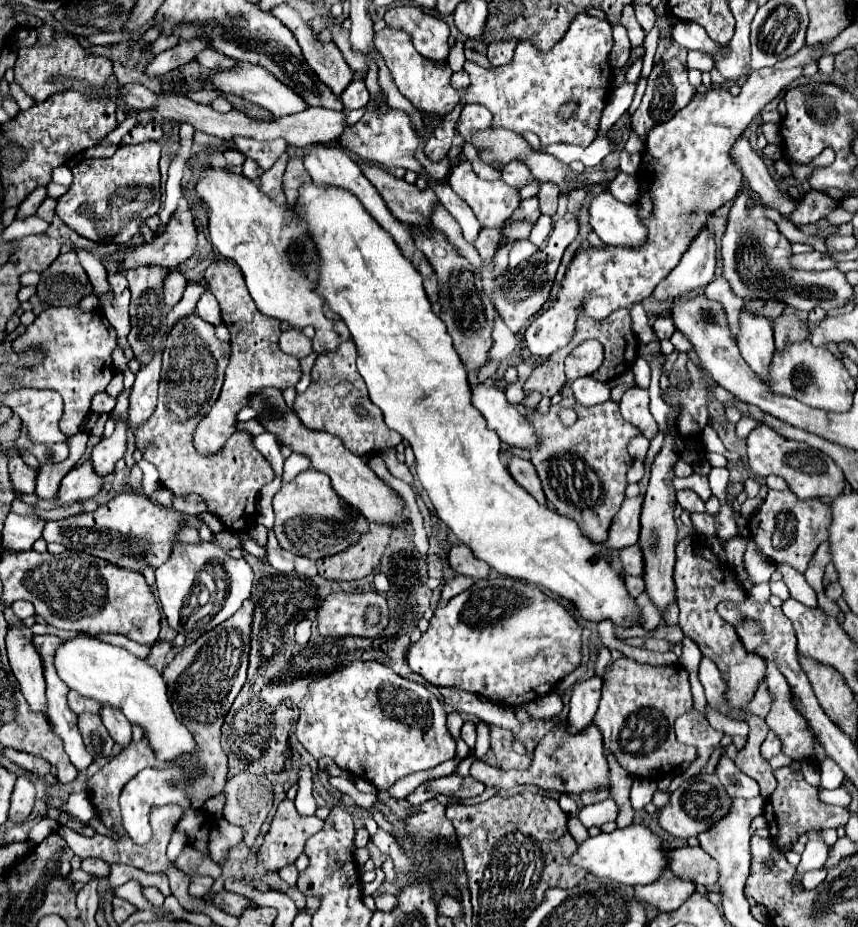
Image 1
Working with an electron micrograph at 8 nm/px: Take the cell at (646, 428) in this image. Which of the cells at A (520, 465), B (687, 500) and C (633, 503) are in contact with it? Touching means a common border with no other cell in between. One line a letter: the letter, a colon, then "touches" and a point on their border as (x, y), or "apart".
A: apart
B: apart
C: apart

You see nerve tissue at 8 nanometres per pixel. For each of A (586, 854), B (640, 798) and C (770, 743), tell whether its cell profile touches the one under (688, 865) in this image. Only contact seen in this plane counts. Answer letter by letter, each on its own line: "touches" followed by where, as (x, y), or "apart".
A: touches (668, 858)
B: apart
C: apart

